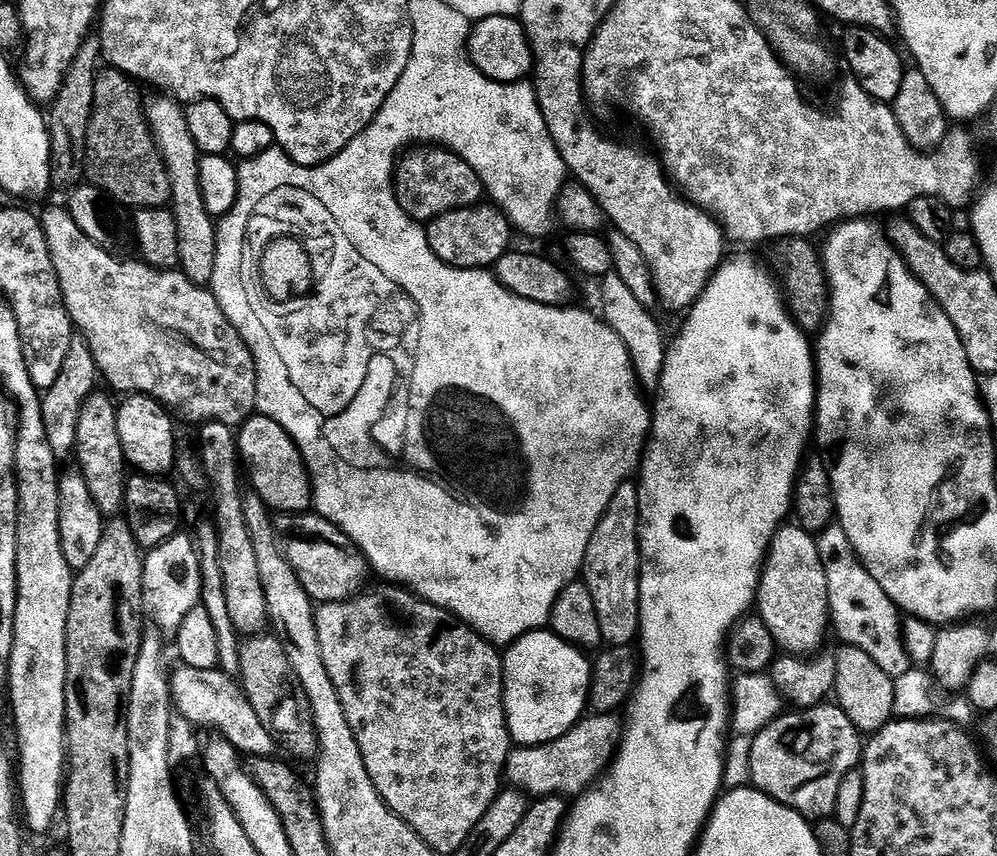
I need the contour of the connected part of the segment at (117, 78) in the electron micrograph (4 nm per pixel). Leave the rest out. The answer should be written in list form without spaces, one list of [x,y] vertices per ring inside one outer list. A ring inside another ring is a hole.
[[[111,66],[101,67],[96,73],[93,112],[85,146],[86,172],[91,183],[129,210],[163,209],[172,199],[168,168],[152,138],[142,100],[140,104],[131,83],[125,73]]]

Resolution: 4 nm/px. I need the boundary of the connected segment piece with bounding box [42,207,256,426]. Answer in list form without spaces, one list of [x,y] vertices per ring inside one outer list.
[[[63,207],[56,208],[53,212],[43,213],[42,223],[44,233],[48,238],[48,249],[52,251],[52,261],[56,267],[56,273],[60,279],[60,289],[64,295],[64,304],[68,307],[68,314],[72,317],[73,325],[80,328],[86,337],[92,353],[96,359],[96,367],[99,373],[109,380],[118,391],[123,394],[149,394],[155,396],[161,404],[173,406],[177,404],[182,408],[190,419],[195,422],[207,422],[218,420],[223,424],[231,422],[239,426],[256,412],[256,363],[252,357],[252,351],[246,346],[246,342],[238,334],[238,330],[226,318],[222,306],[218,306],[216,296],[205,285],[195,284],[193,280],[188,279],[180,270],[160,270],[156,271],[149,265],[137,260],[124,260],[119,264],[114,257],[107,251],[109,250],[103,244],[95,244],[92,239],[74,222],[74,218]]]

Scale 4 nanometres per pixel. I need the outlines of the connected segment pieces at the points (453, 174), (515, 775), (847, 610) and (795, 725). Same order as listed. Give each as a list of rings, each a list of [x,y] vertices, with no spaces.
[[[428,150],[425,156],[412,156],[408,161],[399,165],[394,176],[396,197],[402,210],[410,219],[417,222],[431,222],[442,214],[453,212],[459,208],[475,208],[485,199],[484,184],[481,173],[471,163],[463,160],[463,155],[455,156],[452,150]]]
[[[617,713],[590,714],[583,717],[566,734],[562,734],[562,738],[551,740],[549,744],[513,747],[512,751],[508,753],[507,779],[515,787],[525,790],[536,798],[565,794],[564,792],[574,794],[573,796],[581,795],[596,782],[594,780],[604,768],[604,760],[608,759],[607,761],[609,761],[611,759],[614,747],[619,743],[618,717]]]
[[[833,524],[819,533],[817,544],[822,566],[827,570],[830,620],[834,632],[836,628],[841,638],[840,642],[866,652],[876,665],[893,679],[906,674],[912,668],[912,663],[904,648],[899,608],[857,558],[853,544],[838,524]]]
[[[832,702],[818,704],[815,708],[792,710],[789,716],[787,716],[787,714],[777,716],[772,723],[768,724],[762,731],[757,732],[755,736],[751,737],[750,744],[752,744],[752,753],[748,756],[748,768],[752,771],[752,780],[750,780],[751,787],[755,788],[757,792],[763,792],[764,795],[770,797],[771,800],[776,800],[788,808],[793,808],[797,814],[803,816],[804,819],[809,822],[827,820],[835,813],[836,803],[838,802],[838,786],[842,786],[842,778],[846,778],[846,774],[850,774],[850,770],[857,767],[862,760],[861,733],[857,731],[855,725],[853,725],[850,718],[847,717],[847,714]]]

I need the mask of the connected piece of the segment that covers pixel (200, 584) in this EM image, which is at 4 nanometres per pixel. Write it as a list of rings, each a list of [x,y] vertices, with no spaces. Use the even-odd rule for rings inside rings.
[[[177,534],[170,537],[169,540],[151,549],[144,556],[144,590],[146,598],[151,613],[153,610],[157,620],[155,620],[155,623],[168,634],[175,633],[176,629],[180,627],[182,618],[186,618],[186,614],[190,614],[190,610],[197,608],[204,594],[204,579],[202,578],[202,570],[200,569],[200,549],[193,537],[191,540],[190,537],[184,535]]]

